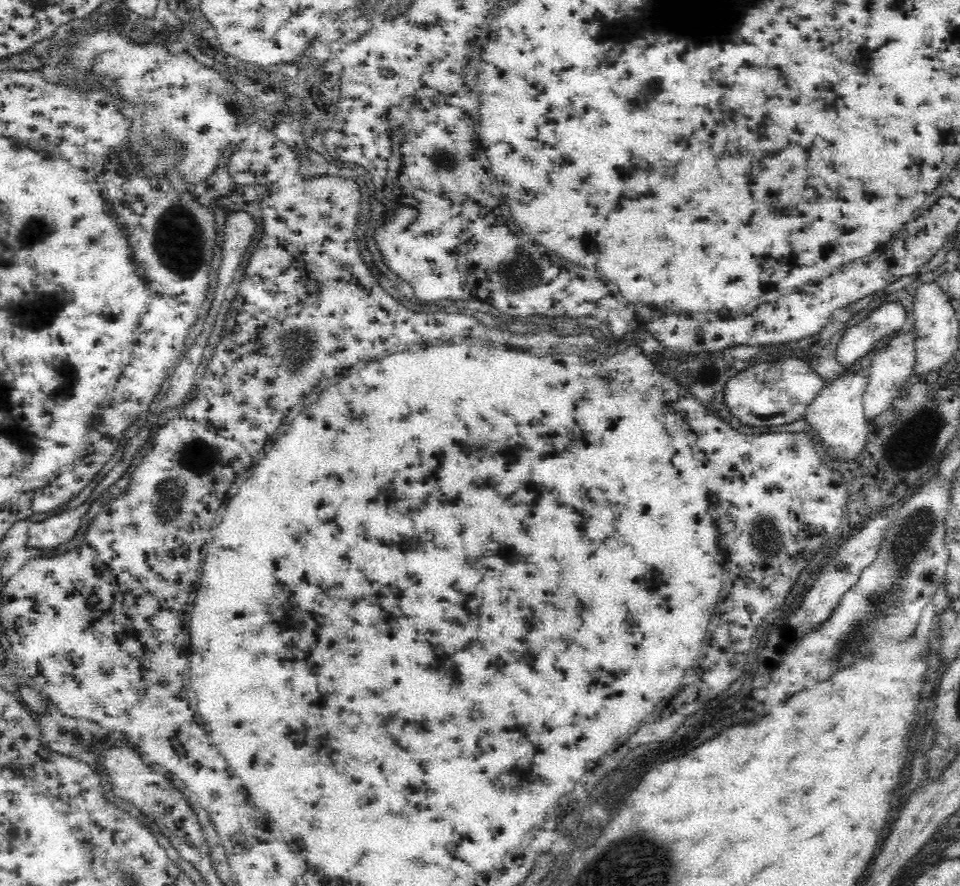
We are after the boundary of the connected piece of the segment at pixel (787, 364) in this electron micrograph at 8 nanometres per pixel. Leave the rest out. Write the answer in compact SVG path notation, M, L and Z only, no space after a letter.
M784 358L778 362L758 362L744 368L726 386L726 404L732 408L732 414L742 420L742 424L752 426L780 426L805 418L808 405L826 386L804 360Z

